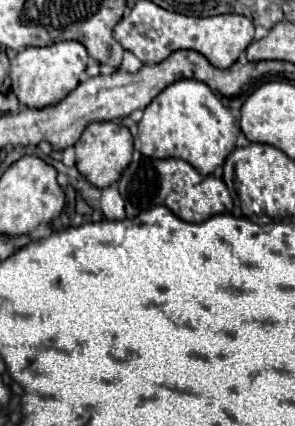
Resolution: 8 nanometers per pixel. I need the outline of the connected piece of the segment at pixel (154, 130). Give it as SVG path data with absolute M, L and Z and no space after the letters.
M178 80L162 90L137 124L134 148L148 158L182 158L202 174L212 174L236 148L238 123L220 98L198 80Z

